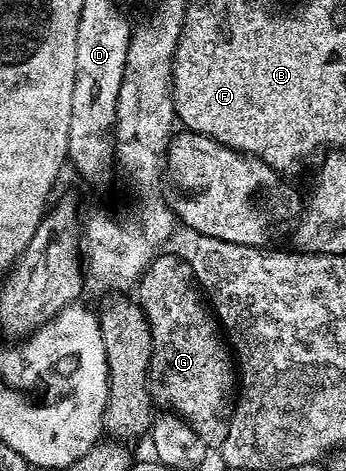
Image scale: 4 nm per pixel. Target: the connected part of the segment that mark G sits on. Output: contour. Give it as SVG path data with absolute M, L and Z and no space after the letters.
M163 251L149 263L143 276L139 278L137 284L137 302L140 308L143 309L145 319L148 320L149 331L152 332L151 355L150 355L150 371L148 373L148 389L151 392L151 398L156 404L168 405L177 415L179 415L186 423L188 423L202 441L209 447L221 447L227 435L229 435L229 423L232 415L235 412L235 402L237 400L237 369L235 360L230 348L230 344L221 332L221 326L212 310L209 308L208 302L205 300L204 294L201 292L199 282L195 280L195 272L191 266L190 260L186 256L178 257L175 253Z

